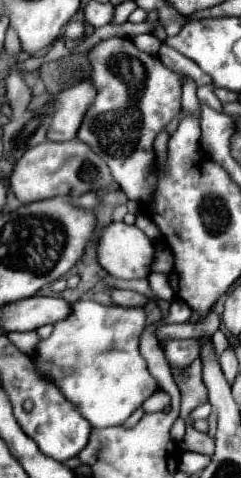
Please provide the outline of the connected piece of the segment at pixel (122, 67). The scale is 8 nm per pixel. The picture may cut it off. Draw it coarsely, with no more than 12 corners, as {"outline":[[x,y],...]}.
{"outline":[[127,37],[87,53],[77,139],[127,199],[155,187],[153,141],[181,77]]}

